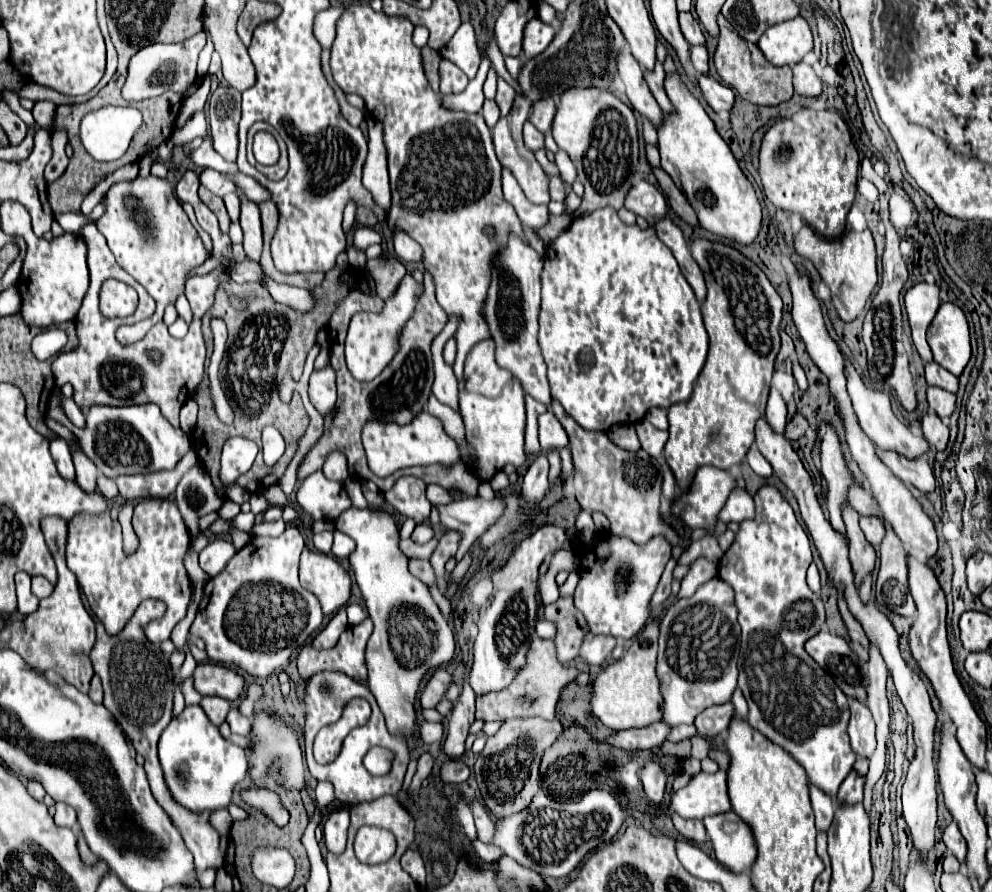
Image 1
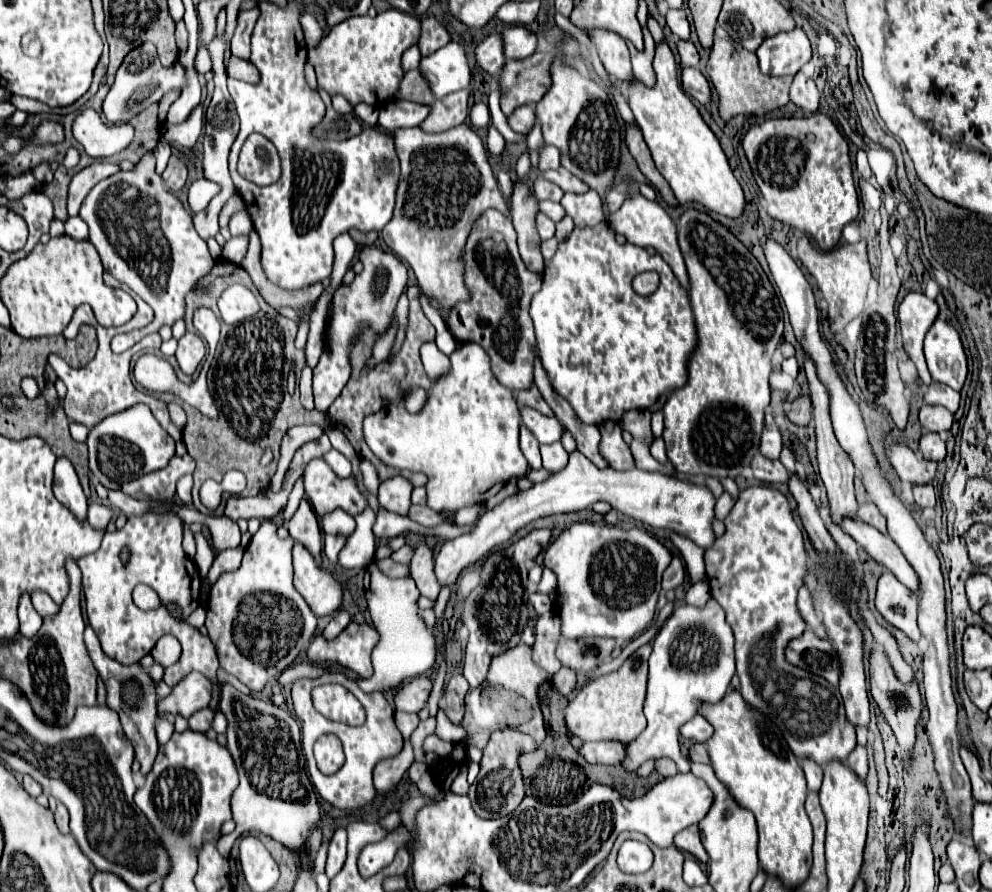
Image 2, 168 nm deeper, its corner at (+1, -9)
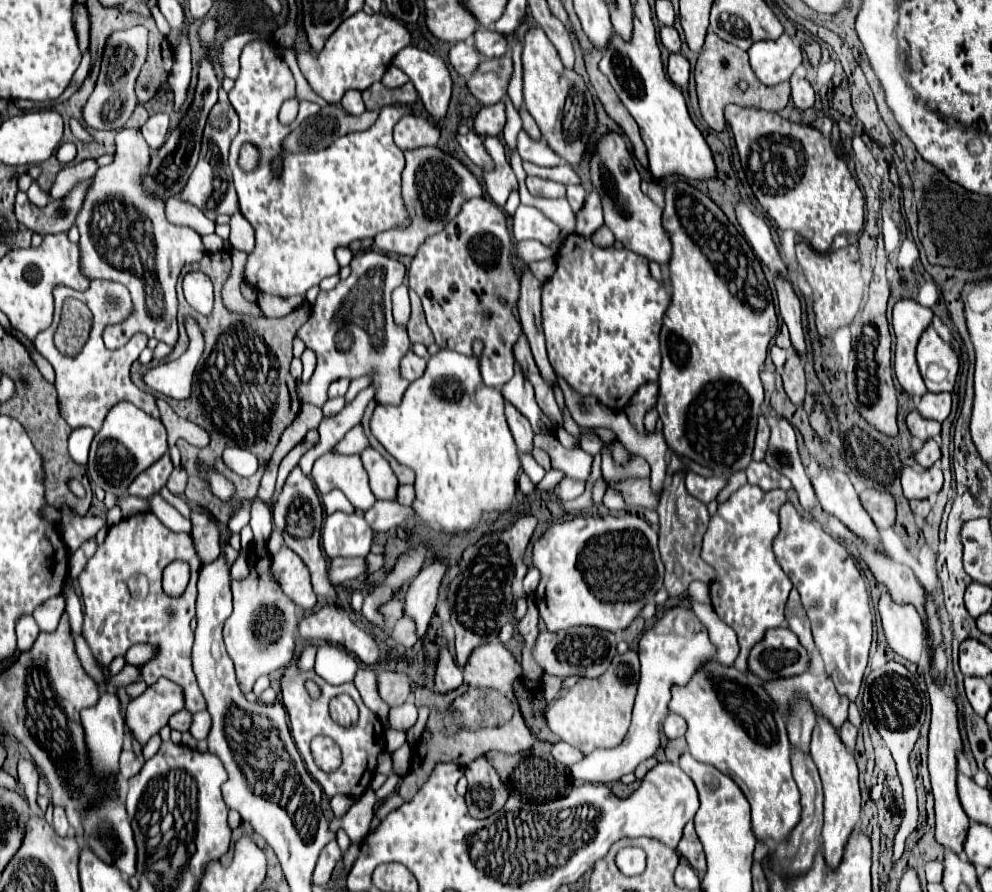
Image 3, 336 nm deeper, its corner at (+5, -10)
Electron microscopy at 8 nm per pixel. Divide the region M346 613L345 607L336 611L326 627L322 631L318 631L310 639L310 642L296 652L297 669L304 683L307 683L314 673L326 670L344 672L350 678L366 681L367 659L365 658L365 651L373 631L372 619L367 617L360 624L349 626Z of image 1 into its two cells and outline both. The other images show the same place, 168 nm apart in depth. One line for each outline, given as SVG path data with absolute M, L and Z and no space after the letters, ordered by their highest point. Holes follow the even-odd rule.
M345 607L336 611L328 624L326 624L326 627L323 628L322 631L318 631L317 634L310 639L311 646L319 650L333 648L333 646L338 643L342 632L344 632L349 625L346 613Z
M370 617L355 626L347 626L346 630L340 635L338 643L333 646L333 648L319 650L311 646L308 642L306 645L301 647L301 649L296 652L295 656L297 658L297 669L299 670L299 675L303 679L304 683L307 683L310 677L314 673L320 671L340 671L344 672L350 678L359 681L366 681L367 679L367 659L365 658L365 651L367 650L367 642L373 631L373 623Z

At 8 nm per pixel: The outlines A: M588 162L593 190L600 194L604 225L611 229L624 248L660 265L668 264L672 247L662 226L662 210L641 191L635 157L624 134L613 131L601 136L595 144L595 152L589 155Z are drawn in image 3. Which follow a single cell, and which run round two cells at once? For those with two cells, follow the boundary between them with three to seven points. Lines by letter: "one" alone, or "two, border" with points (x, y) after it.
A: one

